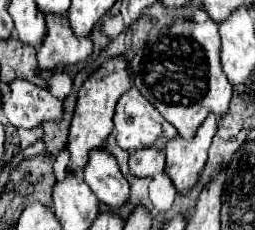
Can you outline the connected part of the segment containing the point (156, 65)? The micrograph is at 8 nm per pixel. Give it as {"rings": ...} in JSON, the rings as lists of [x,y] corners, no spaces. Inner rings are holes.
{"rings":[[[187,19],[183,23],[173,23],[163,35],[153,37],[143,49],[141,65],[135,71],[135,87],[185,139],[195,135],[207,113],[225,115],[233,89],[223,75],[219,59],[217,21],[207,19],[199,23]]]}

